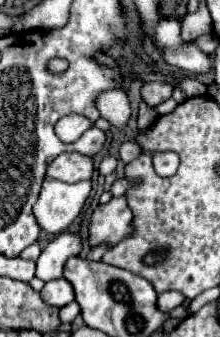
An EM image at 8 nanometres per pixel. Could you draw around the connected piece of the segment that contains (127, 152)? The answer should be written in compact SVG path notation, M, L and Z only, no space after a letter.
M125 142L125 144L121 146L121 150L119 150L119 156L121 156L121 160L123 160L125 164L129 164L129 162L135 160L141 152L143 152L143 148L137 146L135 142Z

